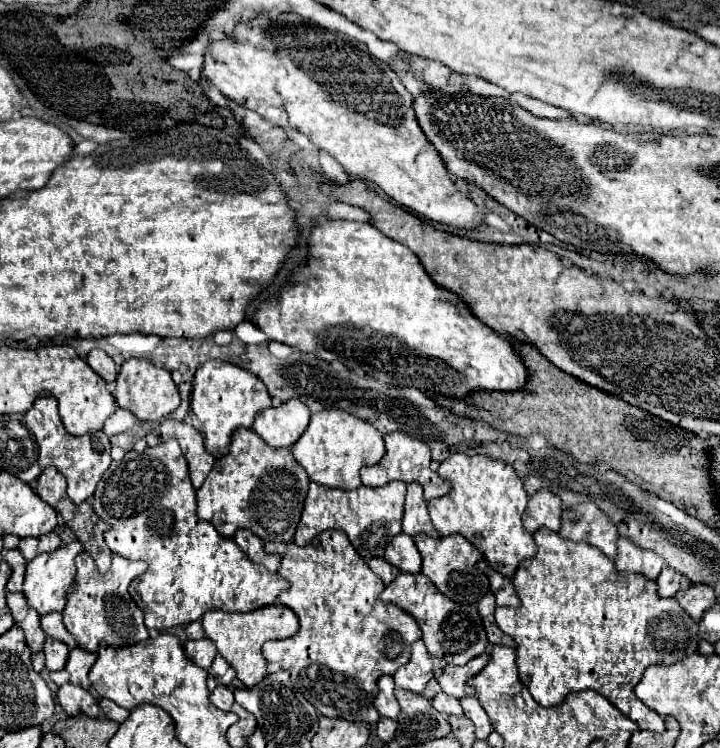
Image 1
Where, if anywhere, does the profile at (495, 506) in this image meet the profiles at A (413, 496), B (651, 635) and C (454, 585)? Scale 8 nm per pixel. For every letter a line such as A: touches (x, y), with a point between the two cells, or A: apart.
A: touches (431, 520)
B: touches (527, 558)
C: touches (467, 539)

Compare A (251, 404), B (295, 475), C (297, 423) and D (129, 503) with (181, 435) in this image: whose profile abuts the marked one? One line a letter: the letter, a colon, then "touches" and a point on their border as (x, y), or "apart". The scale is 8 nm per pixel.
A: touches (203, 442)
B: touches (206, 475)
C: apart
D: touches (182, 454)

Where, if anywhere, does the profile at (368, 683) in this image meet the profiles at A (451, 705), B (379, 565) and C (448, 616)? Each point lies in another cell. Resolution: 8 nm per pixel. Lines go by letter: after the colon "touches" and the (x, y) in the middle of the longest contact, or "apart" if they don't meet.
A: apart
B: touches (375, 574)
C: touches (402, 610)

